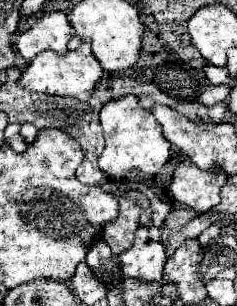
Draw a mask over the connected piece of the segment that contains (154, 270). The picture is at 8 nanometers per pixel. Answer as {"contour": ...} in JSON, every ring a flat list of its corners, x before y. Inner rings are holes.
{"contour":[[139,228,135,242,129,250,119,256,121,272,125,278,139,278,145,282,161,280,163,266,167,262,161,242,155,242,147,236,147,228]]}

